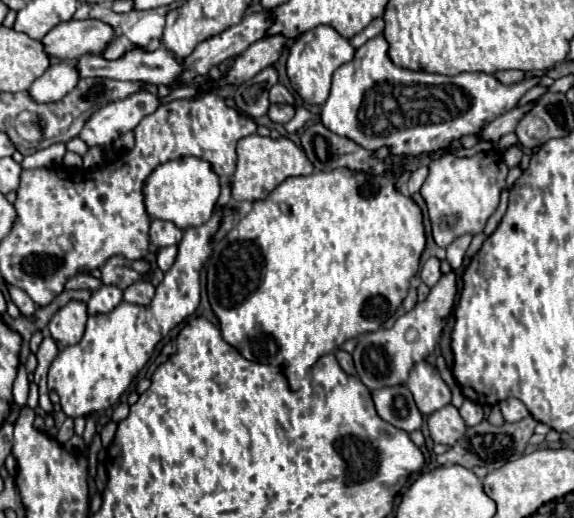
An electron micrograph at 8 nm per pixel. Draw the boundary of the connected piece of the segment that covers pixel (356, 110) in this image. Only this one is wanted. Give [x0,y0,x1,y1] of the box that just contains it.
[322,35,538,157]

